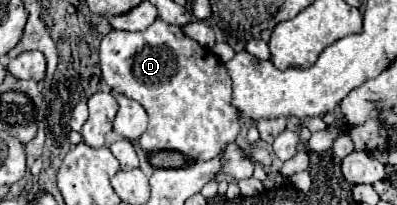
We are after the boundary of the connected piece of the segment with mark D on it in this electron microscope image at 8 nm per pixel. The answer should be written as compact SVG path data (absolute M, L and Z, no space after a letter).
M157 19L149 29L137 33L113 29L101 39L99 59L105 83L115 93L121 93L145 107L149 115L149 129L141 135L139 145L147 153L171 149L193 161L207 161L217 157L229 143L235 143L239 135L239 111L231 103L231 77L227 67L215 53L187 37L181 27Z

